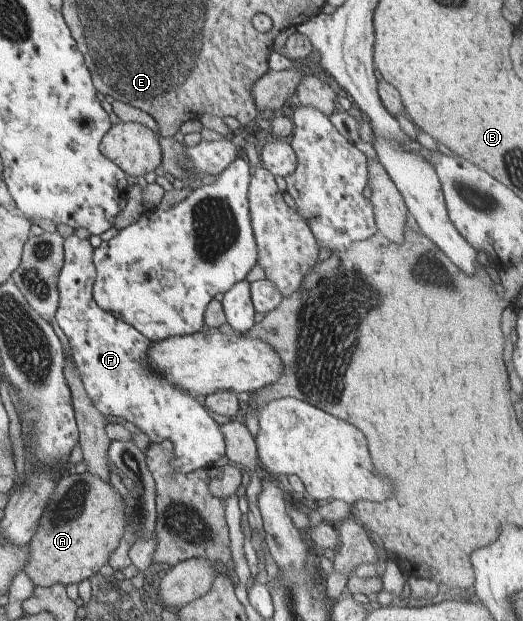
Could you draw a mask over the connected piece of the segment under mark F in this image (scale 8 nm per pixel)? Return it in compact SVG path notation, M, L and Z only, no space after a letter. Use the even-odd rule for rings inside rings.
M75 234L63 243L65 260L58 276L59 306L55 313L58 325L69 341L73 360L79 369L86 393L90 396L99 415L116 415L134 423L146 434L150 442L171 441L173 443L173 466L177 472L188 472L214 466L216 460L225 454L225 439L220 425L200 405L193 395L182 391L163 375L158 374L149 363L149 345L151 341L136 331L129 323L114 317L111 313L98 307L93 298L93 285L96 279L96 268L93 262L95 250L89 240L80 239Z

